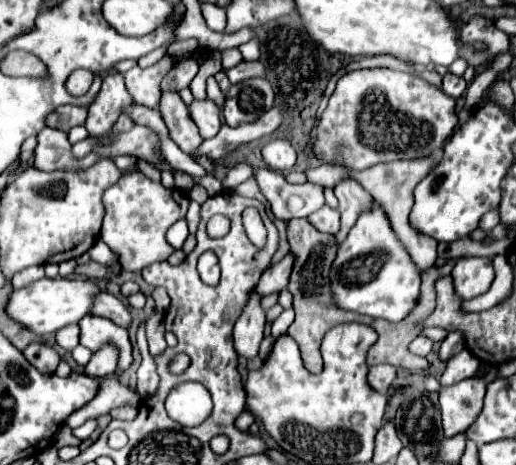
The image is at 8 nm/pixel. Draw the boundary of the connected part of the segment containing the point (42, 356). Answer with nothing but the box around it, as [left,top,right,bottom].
[24,343,60,373]

